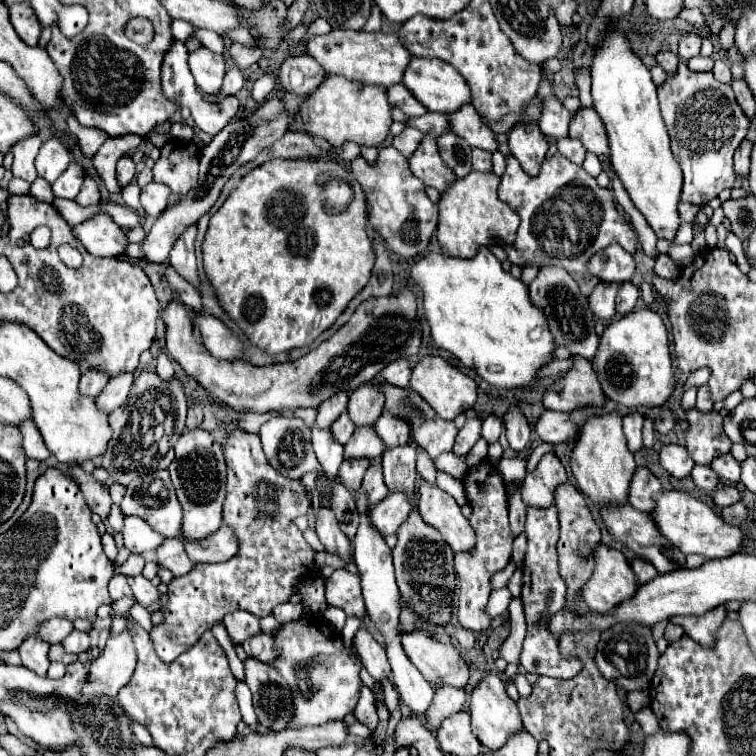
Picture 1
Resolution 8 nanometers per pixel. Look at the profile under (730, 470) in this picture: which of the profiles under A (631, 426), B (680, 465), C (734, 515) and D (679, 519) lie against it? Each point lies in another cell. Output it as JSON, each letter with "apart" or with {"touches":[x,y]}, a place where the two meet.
{"A":"apart","B":"apart","C":"apart","D":"apart"}

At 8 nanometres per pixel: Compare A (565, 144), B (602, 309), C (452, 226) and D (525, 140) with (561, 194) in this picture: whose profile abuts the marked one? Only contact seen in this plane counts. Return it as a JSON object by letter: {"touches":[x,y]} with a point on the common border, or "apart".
{"A":{"touches":[569,159]},"B":{"touches":[594,288]},"C":{"touches":[512,209]},"D":{"touches":[524,170]}}

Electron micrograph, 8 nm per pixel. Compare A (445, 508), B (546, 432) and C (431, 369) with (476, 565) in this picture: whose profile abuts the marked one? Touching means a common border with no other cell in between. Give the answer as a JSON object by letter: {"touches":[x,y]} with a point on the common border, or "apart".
{"A":{"touches":[475,539]},"B":"apart","C":"apart"}

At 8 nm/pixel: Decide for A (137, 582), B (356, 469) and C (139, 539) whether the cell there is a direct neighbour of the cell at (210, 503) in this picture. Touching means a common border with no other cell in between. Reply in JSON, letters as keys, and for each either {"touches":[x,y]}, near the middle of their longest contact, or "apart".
{"A":"apart","B":"apart","C":"apart"}

